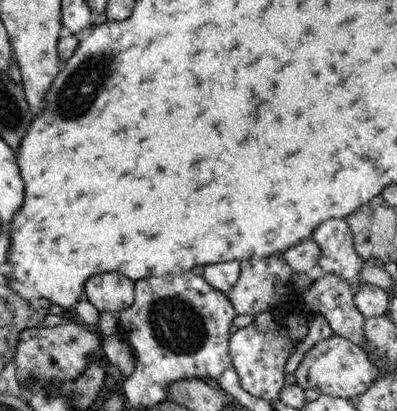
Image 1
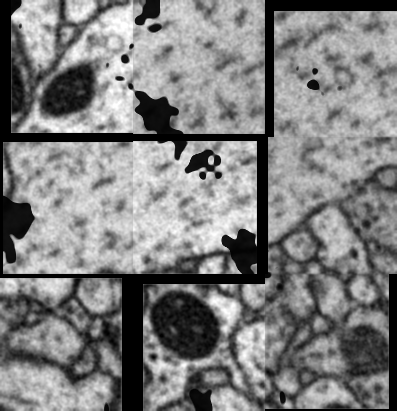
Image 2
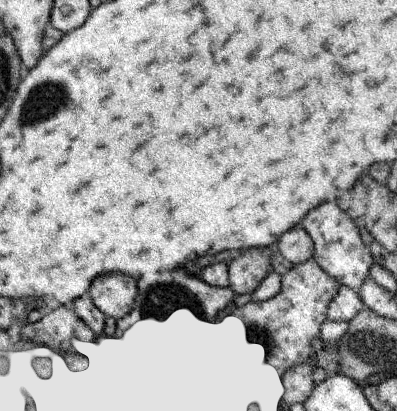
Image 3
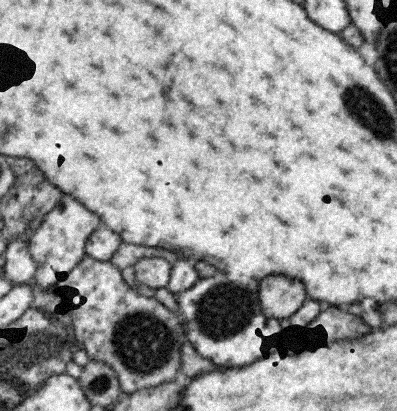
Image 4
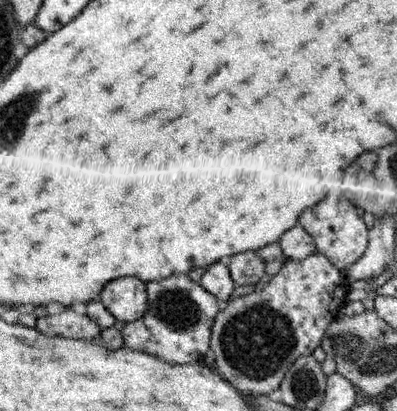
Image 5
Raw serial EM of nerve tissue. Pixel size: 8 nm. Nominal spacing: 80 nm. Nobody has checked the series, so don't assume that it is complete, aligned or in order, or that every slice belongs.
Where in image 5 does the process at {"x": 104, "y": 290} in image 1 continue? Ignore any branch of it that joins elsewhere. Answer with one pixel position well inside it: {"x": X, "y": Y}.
{"x": 126, "y": 299}

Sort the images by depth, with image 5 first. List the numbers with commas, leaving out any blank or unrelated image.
5, 4, 3, 2, 1

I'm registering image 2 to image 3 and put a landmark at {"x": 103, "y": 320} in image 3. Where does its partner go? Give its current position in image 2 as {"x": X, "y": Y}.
{"x": 92, "y": 323}

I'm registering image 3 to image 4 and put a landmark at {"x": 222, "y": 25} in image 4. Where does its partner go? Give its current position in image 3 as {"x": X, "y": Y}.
{"x": 174, "y": 25}

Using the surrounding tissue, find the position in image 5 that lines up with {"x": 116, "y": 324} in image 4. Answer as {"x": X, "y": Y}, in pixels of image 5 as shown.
{"x": 284, "y": 325}

